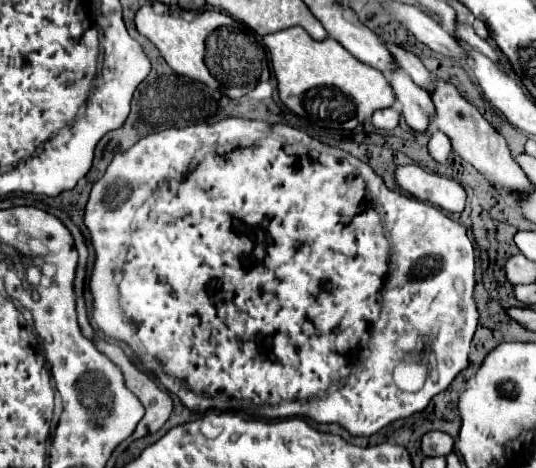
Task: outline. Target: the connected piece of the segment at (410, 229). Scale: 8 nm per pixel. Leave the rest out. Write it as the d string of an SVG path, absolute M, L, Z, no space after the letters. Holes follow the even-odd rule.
M231 117L213 124L197 122L183 130L167 128L157 134L149 134L127 152L115 154L105 176L93 184L85 208L85 226L89 228L95 248L95 268L89 282L93 292L92 327L107 338L119 338L121 342L127 342L139 356L141 364L153 372L169 392L177 394L189 410L203 412L211 408L237 408L235 412L239 412L251 408L251 416L257 418L305 416L317 422L341 422L341 426L345 426L353 436L371 436L393 420L409 418L411 414L421 412L433 396L443 392L453 382L453 378L467 368L469 344L475 334L479 314L473 302L475 246L465 226L447 218L433 204L407 198L397 190L389 190L383 180L361 160L349 156L343 150L321 144L319 140L313 140L294 127ZM199 150L207 150L203 158ZM379 294L387 306L389 322L381 334L381 342L375 342L369 328L379 316ZM411 330L417 330L421 336L431 336L431 352L435 356L435 364L429 368L425 386L415 394L405 394L397 390L391 380L391 370L403 354L403 350L395 348L393 342L397 336ZM199 394L209 396L211 402L199 402Z

